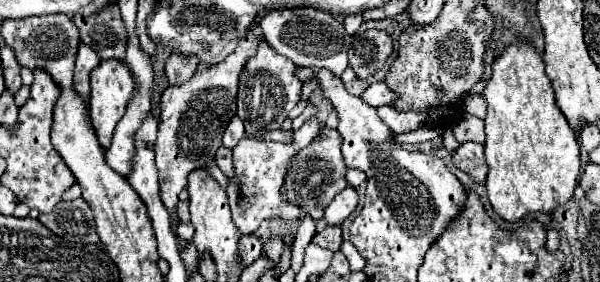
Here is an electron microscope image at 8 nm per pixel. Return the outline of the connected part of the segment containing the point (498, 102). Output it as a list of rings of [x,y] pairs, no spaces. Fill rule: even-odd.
[[[523,36],[517,38],[511,46],[507,46],[495,58],[493,74],[481,94],[487,102],[485,156],[489,164],[489,174],[485,184],[489,202],[495,212],[505,220],[515,222],[529,212],[553,212],[555,208],[565,204],[573,196],[573,188],[577,186],[577,178],[581,172],[579,142],[555,104],[553,86],[549,76],[545,74],[545,64],[537,48]]]

